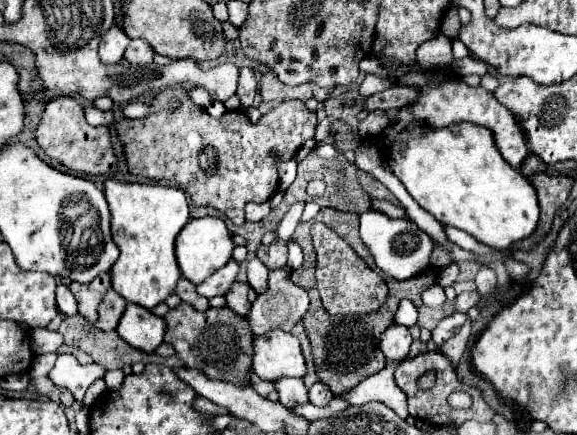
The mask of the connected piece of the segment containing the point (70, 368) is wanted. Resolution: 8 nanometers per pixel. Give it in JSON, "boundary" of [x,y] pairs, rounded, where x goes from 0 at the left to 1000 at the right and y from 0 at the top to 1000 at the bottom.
{"boundary":[[[102,814],[92,851],[85,855],[85,869],[92,874],[95,887],[120,897],[130,910],[130,924],[144,933],[144,910],[151,892],[168,874],[179,869],[182,851],[172,837],[154,837],[144,841],[133,832],[127,814]]]}

